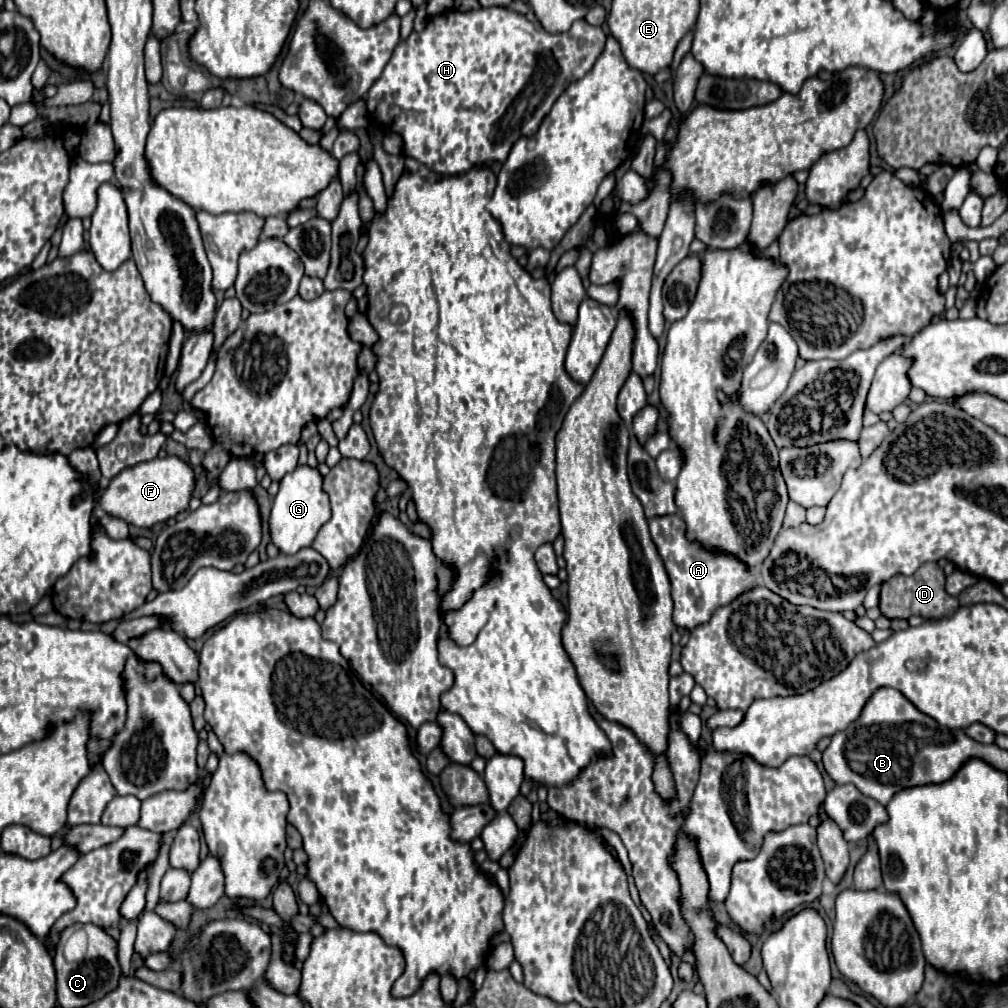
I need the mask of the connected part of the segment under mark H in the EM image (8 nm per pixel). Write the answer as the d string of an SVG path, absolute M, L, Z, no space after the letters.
M488 7L488 9L474 9L474 11L458 11L458 9L448 9L440 15L434 15L428 19L424 31L412 31L408 39L400 41L392 53L392 59L388 61L388 65L384 67L384 73L382 77L376 81L376 85L368 91L366 95L366 109L368 109L368 115L372 119L374 125L382 127L382 129L392 129L394 133L402 135L404 139L404 153L414 157L420 165L432 169L434 173L440 173L440 175L460 175L460 173L466 173L470 167L474 165L482 165L486 161L500 161L504 163L506 157L508 157L508 151L510 147L514 145L516 139L524 137L524 135L534 135L538 125L542 123L542 119L546 117L546 113L550 111L550 107L554 105L554 101L562 95L562 91L572 83L572 81L578 81L580 77L584 77L592 65L596 63L596 59L600 57L602 49L604 49L604 43L606 43L606 35L600 27L592 27L588 25L584 19L576 21L568 31L564 33L548 33L544 31L542 27L538 29L534 23L530 23L522 13L516 13L516 11L510 11L510 9L504 9L504 7Z

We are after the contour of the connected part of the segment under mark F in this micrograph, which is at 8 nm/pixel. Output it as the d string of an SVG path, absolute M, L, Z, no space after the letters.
M174 455L164 459L156 457L152 461L126 469L118 477L114 477L100 499L100 507L110 515L124 519L130 525L150 529L152 525L168 521L178 513L186 511L194 495L194 487L196 487L196 475L188 463L184 463Z

